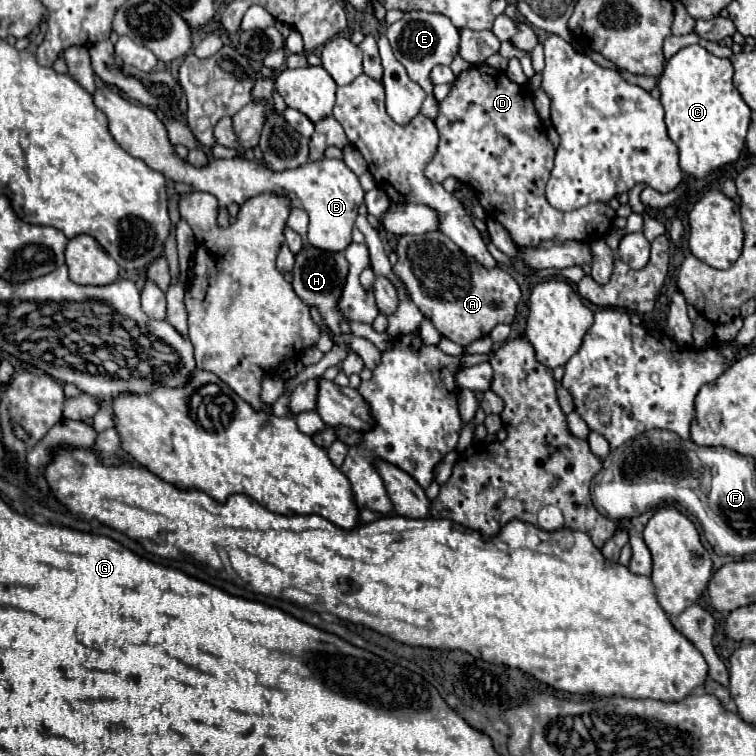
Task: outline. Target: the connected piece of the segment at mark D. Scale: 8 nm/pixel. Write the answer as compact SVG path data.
M487 64L459 72L447 98L439 102L435 126L439 130L439 146L425 168L425 176L431 182L443 182L449 176L453 176L459 182L471 186L487 216L505 226L517 248L535 248L545 240L593 242L603 238L605 232L613 226L615 210L603 202L593 202L573 212L561 212L549 206L545 198L545 184L554 167L556 149L545 134L543 122L533 106L531 92L511 82L511 78L505 72L489 68Z

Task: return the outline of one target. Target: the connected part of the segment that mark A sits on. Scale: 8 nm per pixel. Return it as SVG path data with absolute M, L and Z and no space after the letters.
M427 232L427 236L401 236L397 242L399 262L393 274L401 280L409 300L425 318L451 342L467 346L487 336L495 324L513 322L517 302L521 298L519 284L499 266L485 270L443 232Z

